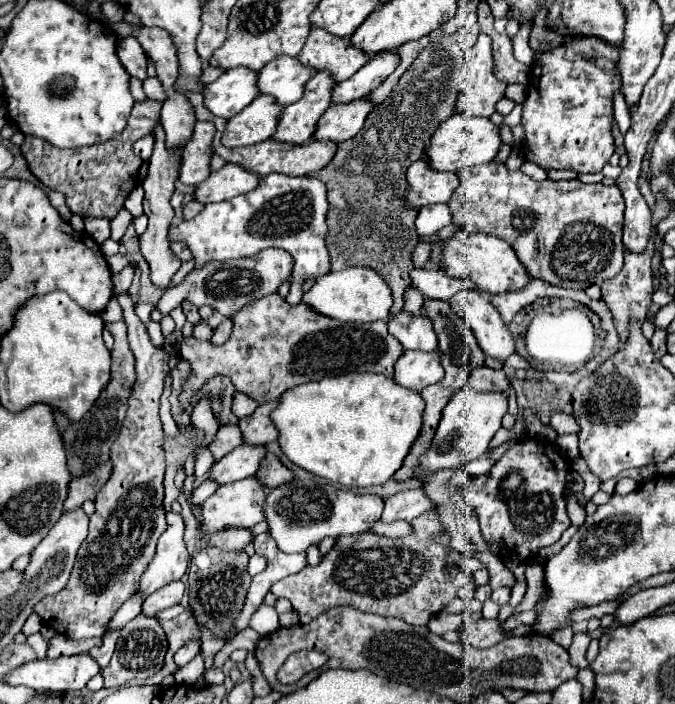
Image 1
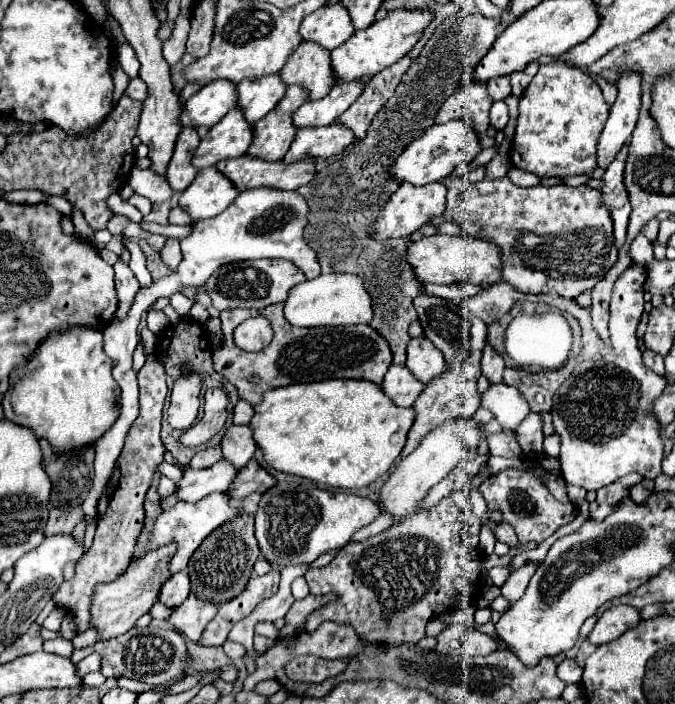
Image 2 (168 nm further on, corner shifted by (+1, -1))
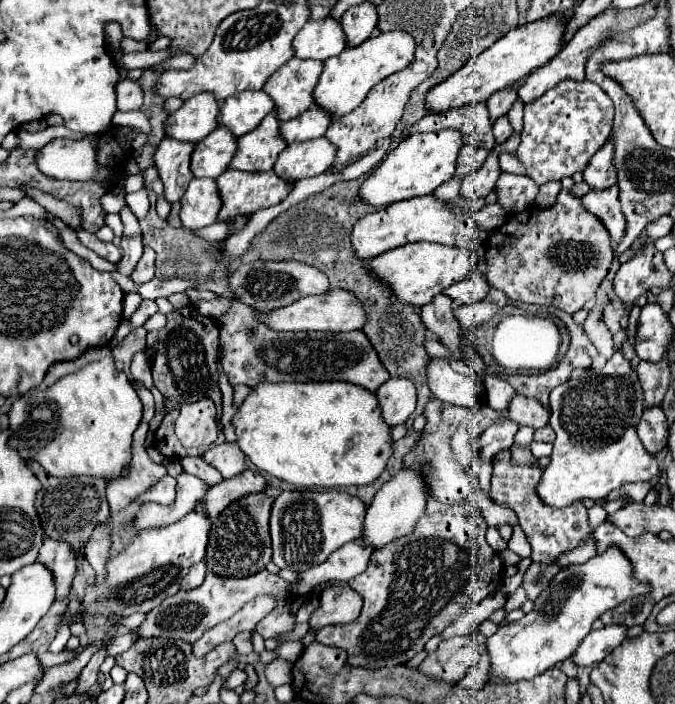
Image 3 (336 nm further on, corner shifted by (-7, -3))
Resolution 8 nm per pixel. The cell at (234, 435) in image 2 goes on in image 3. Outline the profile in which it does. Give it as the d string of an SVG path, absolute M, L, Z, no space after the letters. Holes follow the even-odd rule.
M237 443L215 445L203 453L203 459L211 463L211 467L215 467L223 475L223 479L235 477L245 471L245 455L237 447Z

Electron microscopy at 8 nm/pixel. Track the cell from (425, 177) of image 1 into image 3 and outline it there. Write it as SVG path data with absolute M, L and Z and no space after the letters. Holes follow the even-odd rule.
M423 195L419 199L405 199L403 203L393 203L391 207L379 209L361 217L351 231L351 245L357 259L373 259L385 251L395 247L415 243L415 241L429 241L441 245L457 245L455 237L455 215L447 209L447 203L435 199L433 195Z

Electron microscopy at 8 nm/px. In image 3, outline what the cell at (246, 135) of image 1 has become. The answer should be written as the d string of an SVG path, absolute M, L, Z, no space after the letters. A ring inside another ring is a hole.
M217 127L211 131L203 141L199 141L191 153L191 171L195 177L211 177L215 179L221 175L233 155L235 155L235 141L225 127Z

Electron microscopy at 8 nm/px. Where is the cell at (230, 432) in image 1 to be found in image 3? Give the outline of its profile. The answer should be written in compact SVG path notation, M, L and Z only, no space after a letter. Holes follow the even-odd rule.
M183 457L181 467L183 467L185 473L203 479L203 483L207 483L207 487L211 487L211 485L215 485L215 483L219 483L223 479L219 475L219 471L215 471L215 467L207 465L201 457Z

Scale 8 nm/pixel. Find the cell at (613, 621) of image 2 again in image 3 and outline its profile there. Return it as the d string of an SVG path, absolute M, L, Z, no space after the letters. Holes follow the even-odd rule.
M609 625L599 631L591 631L579 645L579 649L571 655L571 661L577 667L593 667L595 663L603 661L619 643L623 643L627 627Z

